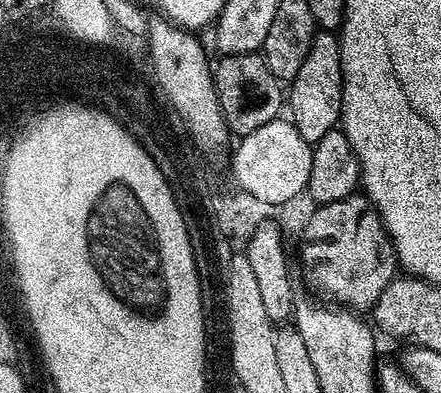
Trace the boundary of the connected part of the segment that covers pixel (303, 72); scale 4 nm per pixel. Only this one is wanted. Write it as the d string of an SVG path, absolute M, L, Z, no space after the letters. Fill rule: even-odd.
M332 31L317 32L310 51L306 51L306 59L302 59L302 67L298 67L298 75L294 75L286 89L286 113L302 139L315 143L326 131L339 126L343 86L339 36Z

